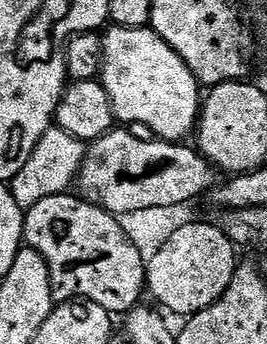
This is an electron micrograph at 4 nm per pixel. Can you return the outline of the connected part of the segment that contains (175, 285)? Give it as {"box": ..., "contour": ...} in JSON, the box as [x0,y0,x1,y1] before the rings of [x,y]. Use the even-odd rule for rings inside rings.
{"box":[146,221,237,317],"contour":[[[196,221],[187,224],[183,229],[178,230],[178,232],[162,246],[157,257],[153,257],[152,260],[146,262],[146,290],[149,292],[149,295],[152,295],[152,297],[156,299],[154,302],[158,304],[164,312],[172,311],[175,315],[183,315],[182,317],[196,315],[199,311],[209,309],[209,305],[213,305],[218,299],[222,299],[225,289],[229,285],[229,281],[233,277],[237,266],[235,252],[237,252],[236,245],[231,243],[225,233],[221,233],[220,229],[215,228],[214,225],[208,221]]]}

